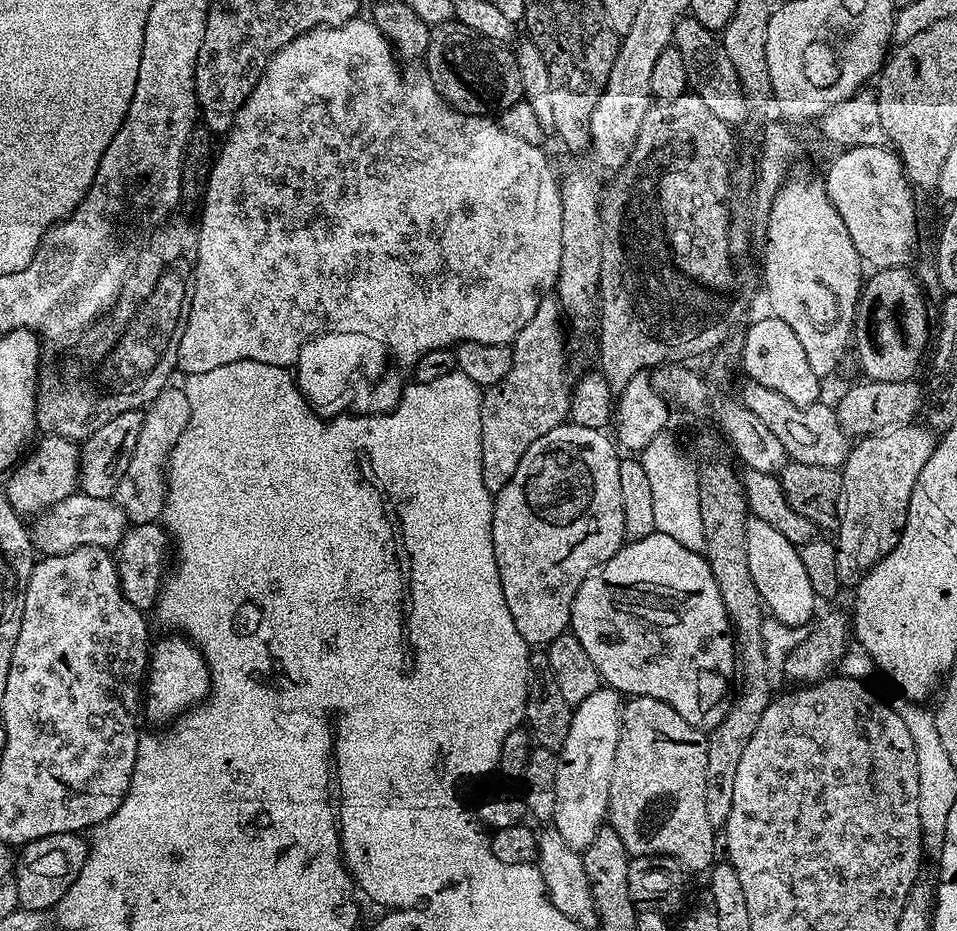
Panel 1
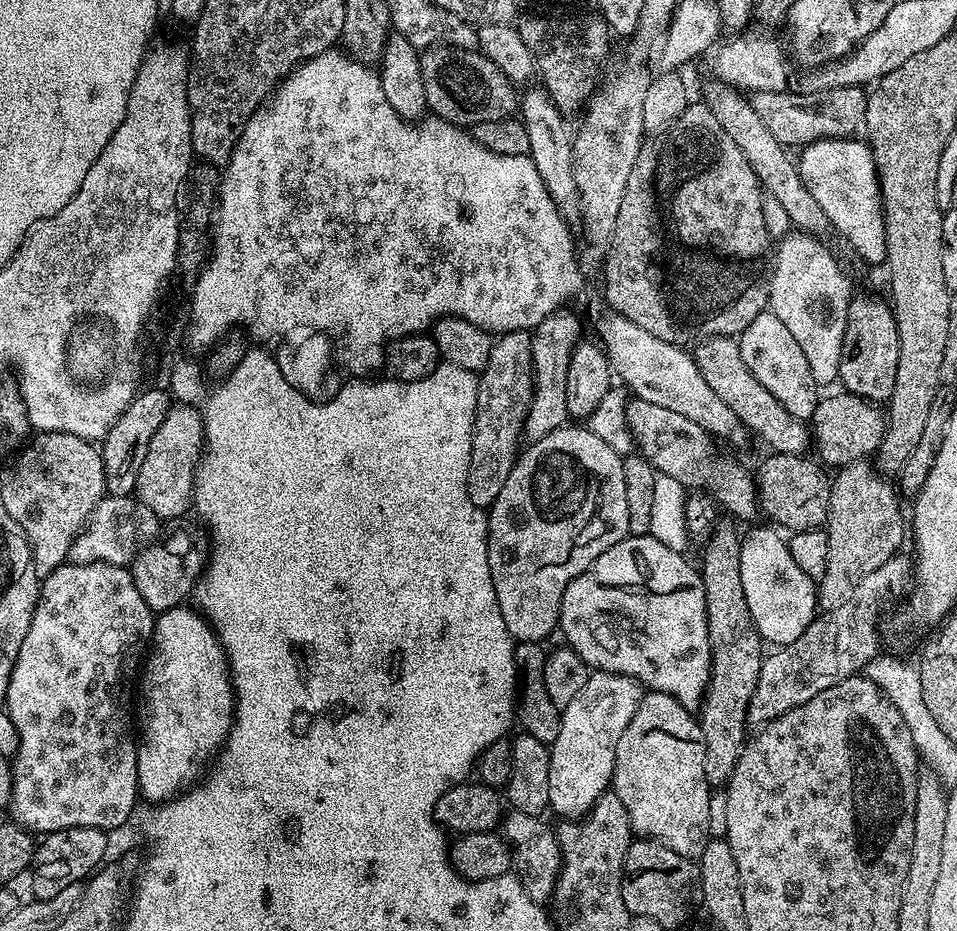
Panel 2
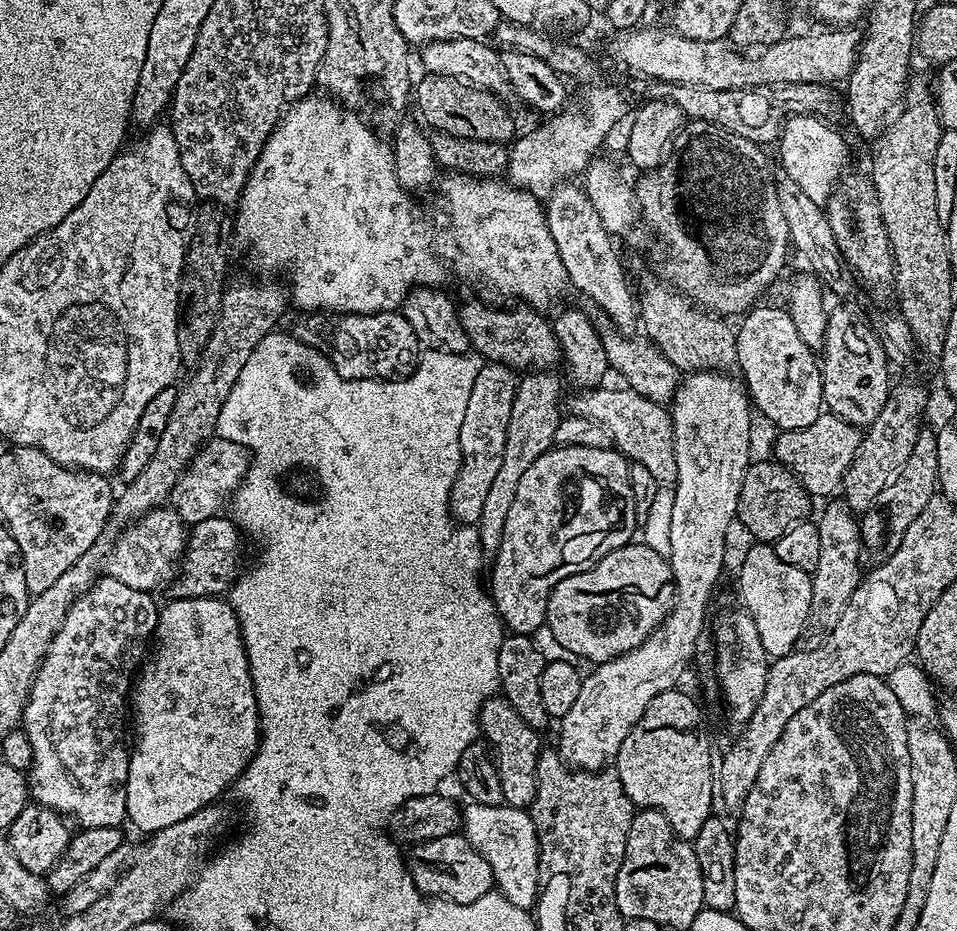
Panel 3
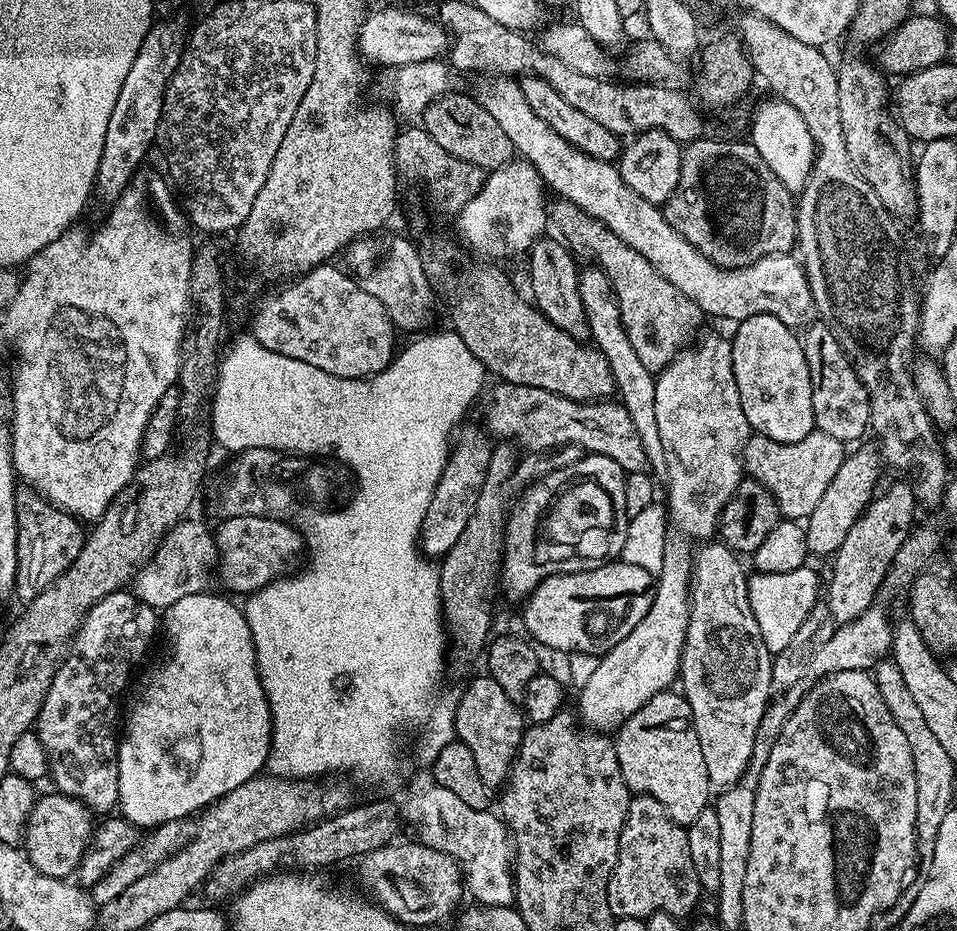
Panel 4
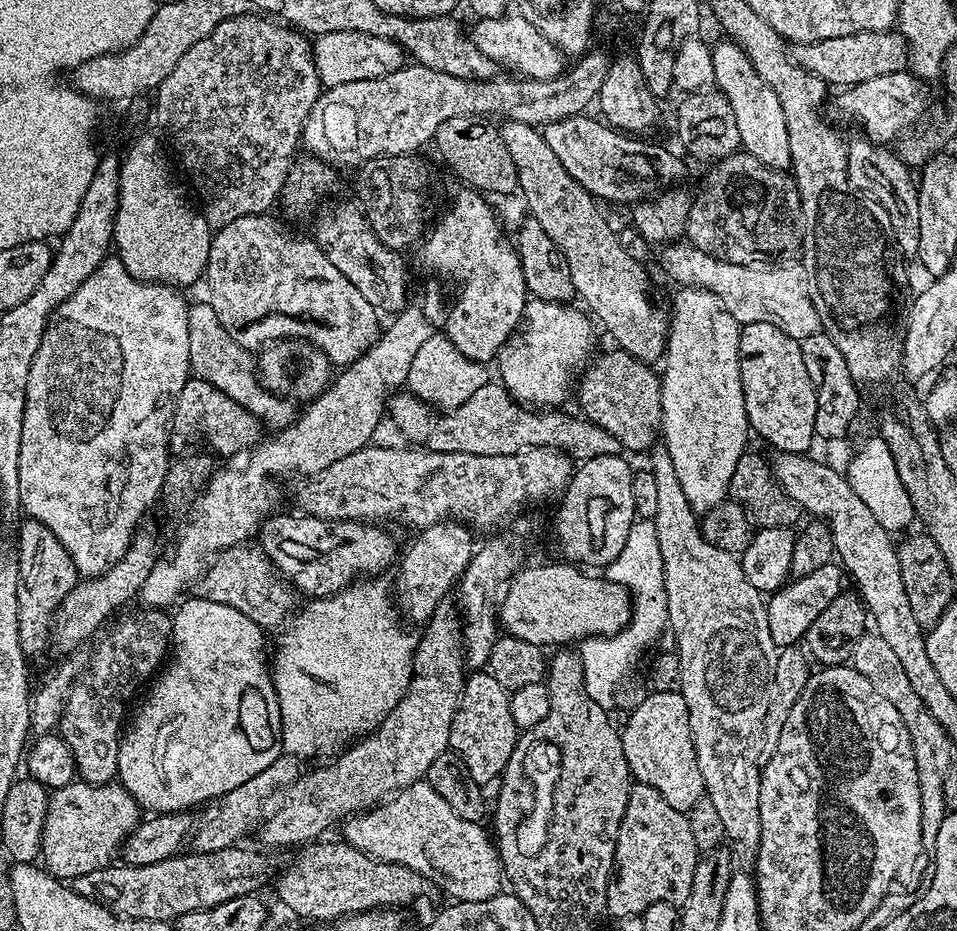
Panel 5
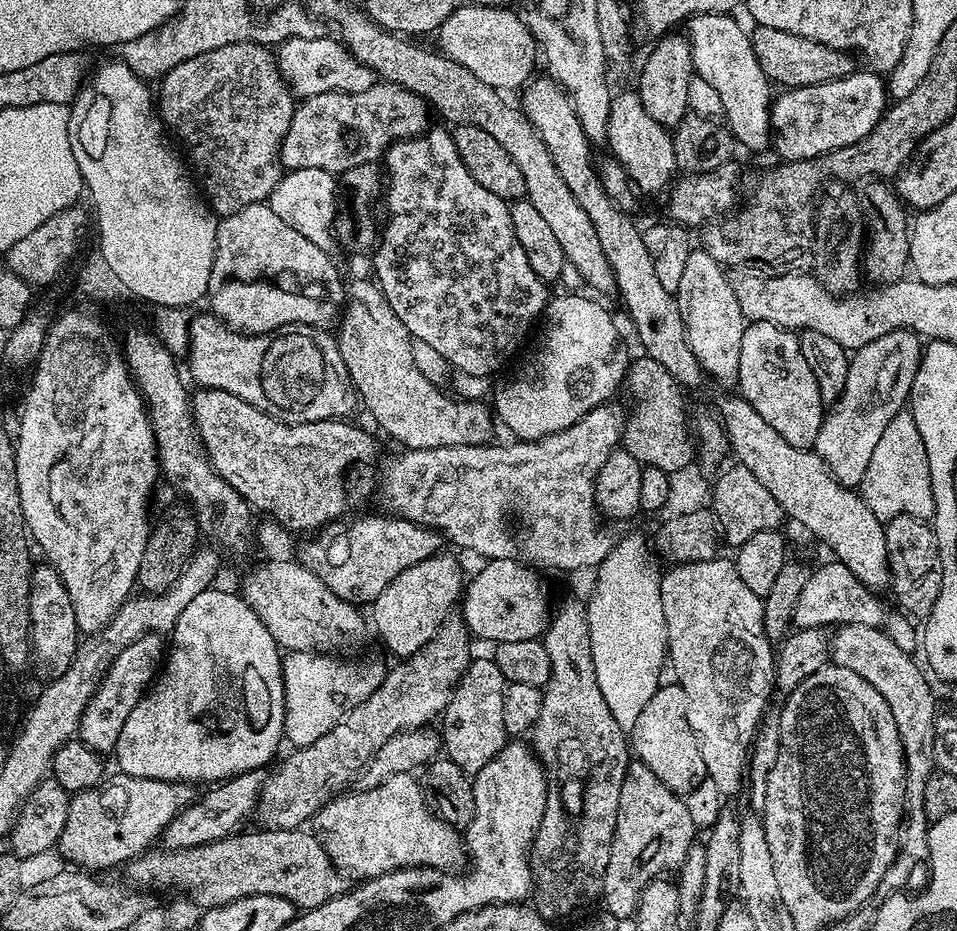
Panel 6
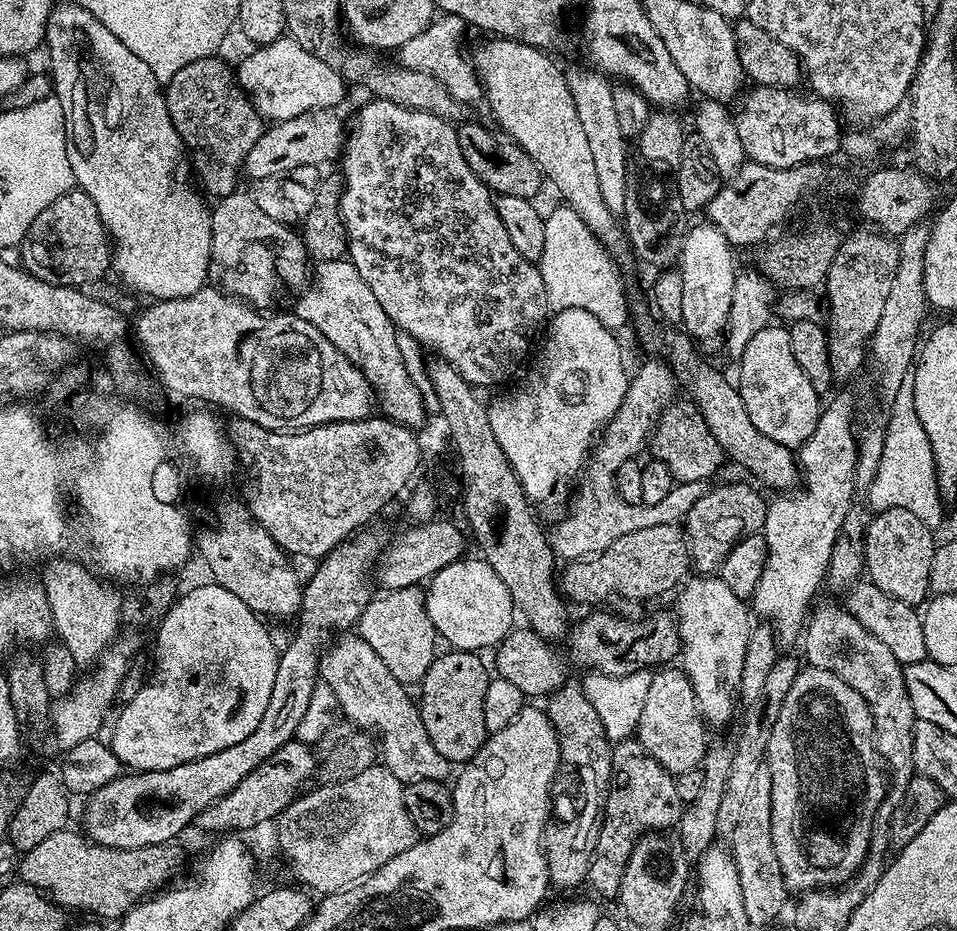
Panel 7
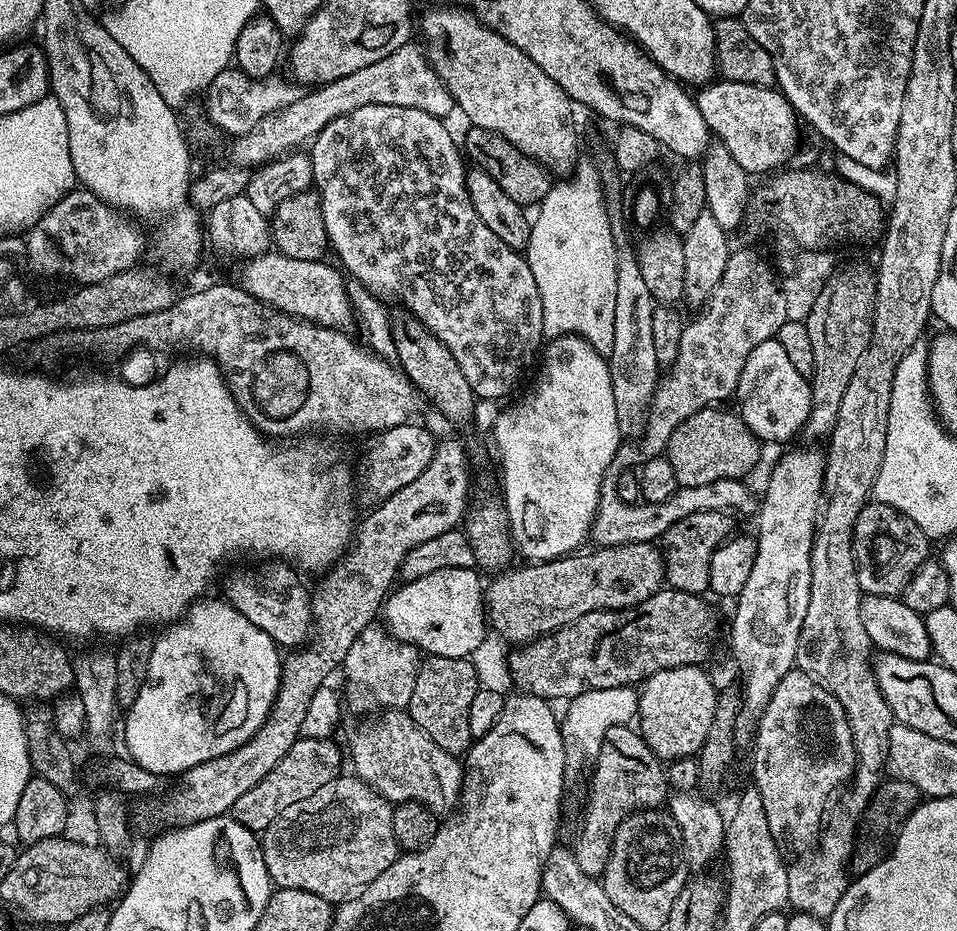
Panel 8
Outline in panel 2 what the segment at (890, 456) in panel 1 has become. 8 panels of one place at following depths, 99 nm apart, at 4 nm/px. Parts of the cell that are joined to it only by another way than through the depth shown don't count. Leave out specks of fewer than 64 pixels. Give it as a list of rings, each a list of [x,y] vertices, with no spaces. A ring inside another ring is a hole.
[[[867,459],[855,460],[852,464],[845,464],[835,473],[831,481],[832,493],[828,507],[828,522],[826,531],[826,574],[818,582],[818,604],[821,609],[827,610],[834,606],[842,606],[846,601],[853,599],[858,590],[858,582],[866,578],[866,574],[874,574],[878,566],[882,566],[901,551],[906,540],[906,512],[900,509],[901,493],[891,479],[885,478]]]

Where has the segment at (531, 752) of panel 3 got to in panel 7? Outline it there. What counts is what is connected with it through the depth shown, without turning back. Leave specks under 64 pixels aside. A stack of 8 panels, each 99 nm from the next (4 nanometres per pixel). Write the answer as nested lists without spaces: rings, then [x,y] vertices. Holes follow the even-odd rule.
[[[447,651],[437,655],[420,681],[418,707],[421,722],[425,724],[426,733],[438,753],[452,766],[463,766],[474,758],[474,754],[478,754],[490,735],[484,721],[490,668],[479,660],[481,657],[477,653]]]

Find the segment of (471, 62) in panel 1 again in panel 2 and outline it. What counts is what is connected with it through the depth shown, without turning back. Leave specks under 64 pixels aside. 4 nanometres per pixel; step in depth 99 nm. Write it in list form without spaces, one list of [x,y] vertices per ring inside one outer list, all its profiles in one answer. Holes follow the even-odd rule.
[[[451,46],[426,48],[420,57],[420,69],[426,86],[427,111],[451,124],[471,126],[507,120],[517,111],[517,85],[479,50]]]

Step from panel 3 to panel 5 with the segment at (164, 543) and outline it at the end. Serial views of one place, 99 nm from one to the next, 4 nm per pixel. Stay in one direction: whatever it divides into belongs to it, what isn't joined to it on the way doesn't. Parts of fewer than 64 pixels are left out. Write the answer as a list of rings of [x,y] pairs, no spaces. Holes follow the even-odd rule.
[[[248,547],[223,548],[205,567],[204,575],[195,585],[195,595],[201,600],[222,602],[222,606],[234,606],[234,610],[246,614],[246,618],[254,621],[261,630],[269,630],[284,615],[287,617],[293,611],[294,592],[276,567],[269,562],[261,547]]]

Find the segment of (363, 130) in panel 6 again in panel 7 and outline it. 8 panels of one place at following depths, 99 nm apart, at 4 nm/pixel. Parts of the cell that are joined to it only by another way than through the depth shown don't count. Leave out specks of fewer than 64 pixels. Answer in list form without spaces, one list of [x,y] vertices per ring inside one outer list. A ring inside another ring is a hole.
[[[318,108],[292,119],[267,127],[245,160],[244,172],[252,180],[291,174],[298,168],[320,168],[324,160],[341,155],[346,139],[346,124],[336,117],[332,110]]]

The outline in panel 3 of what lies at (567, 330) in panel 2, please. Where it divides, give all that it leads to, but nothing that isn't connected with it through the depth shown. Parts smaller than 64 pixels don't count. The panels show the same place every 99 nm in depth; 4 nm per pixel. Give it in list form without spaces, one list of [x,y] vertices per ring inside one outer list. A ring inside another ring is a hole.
[[[532,370],[519,377],[516,386],[516,397],[510,410],[510,418],[506,426],[506,444],[502,454],[502,467],[498,470],[490,490],[486,493],[486,503],[482,505],[482,514],[478,531],[480,548],[485,553],[494,554],[502,540],[502,526],[506,524],[506,513],[514,502],[514,490],[518,490],[518,481],[522,474],[534,462],[534,458],[542,458],[548,449],[556,444],[555,430],[562,419],[562,400],[560,404],[561,377],[552,376],[548,370]]]

